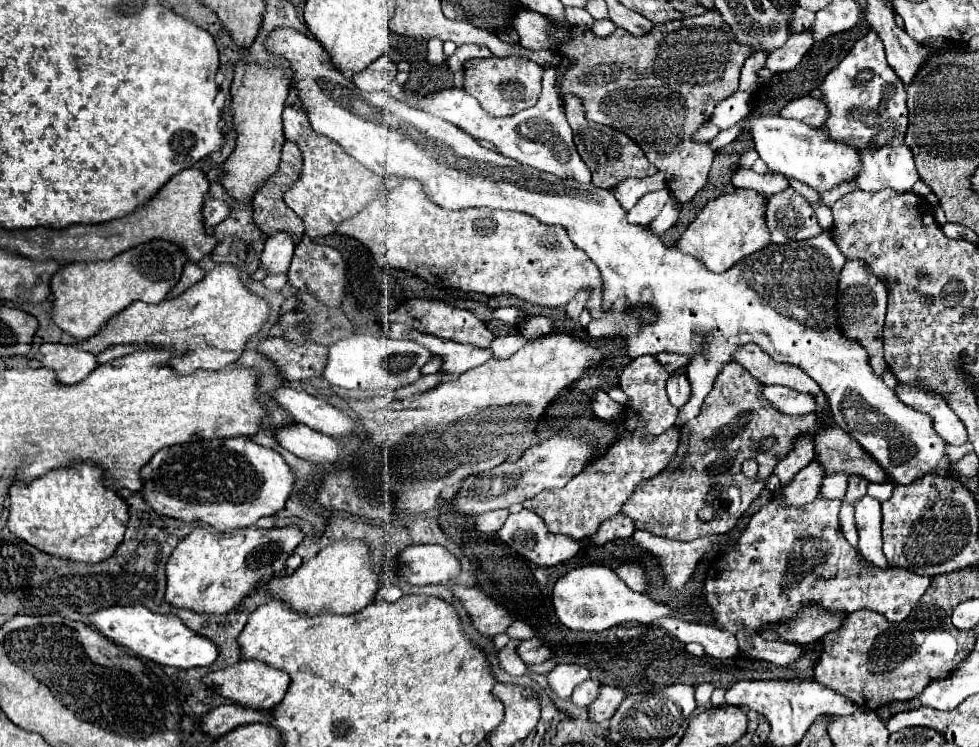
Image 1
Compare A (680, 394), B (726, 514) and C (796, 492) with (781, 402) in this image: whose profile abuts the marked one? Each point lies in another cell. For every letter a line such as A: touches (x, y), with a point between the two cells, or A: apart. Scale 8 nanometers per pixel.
A: apart
B: touches (780, 411)
C: apart

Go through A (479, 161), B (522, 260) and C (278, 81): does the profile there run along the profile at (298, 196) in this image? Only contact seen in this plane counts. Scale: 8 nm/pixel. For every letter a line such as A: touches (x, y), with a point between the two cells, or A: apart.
A: touches (342, 149)
B: touches (358, 211)
C: touches (282, 123)

